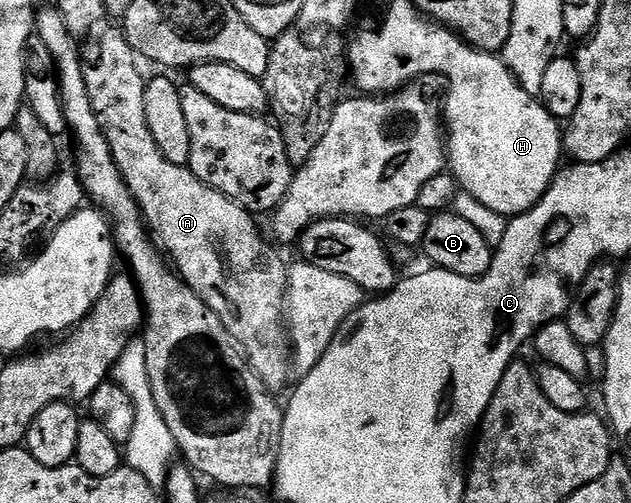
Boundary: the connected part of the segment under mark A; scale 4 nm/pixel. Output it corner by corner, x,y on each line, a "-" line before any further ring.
124,32
109,33
98,45
85,49
83,60
87,95
93,104
95,119
99,119
101,134
111,147
117,170
141,208
141,216
147,222
156,244
167,254
181,280
199,295
199,299
203,299
203,303
207,303
207,307
211,307
211,311
220,315
225,329
243,350
250,367
266,389
278,391
288,383
291,374
291,346
283,320
285,290
289,288
287,264
261,238
253,222
256,221
254,214
227,195
207,187
207,183
203,183
186,166
171,163
163,151
155,147
151,127
147,127
147,110
143,108
146,78
141,77
141,69
137,66
138,54
134,53

